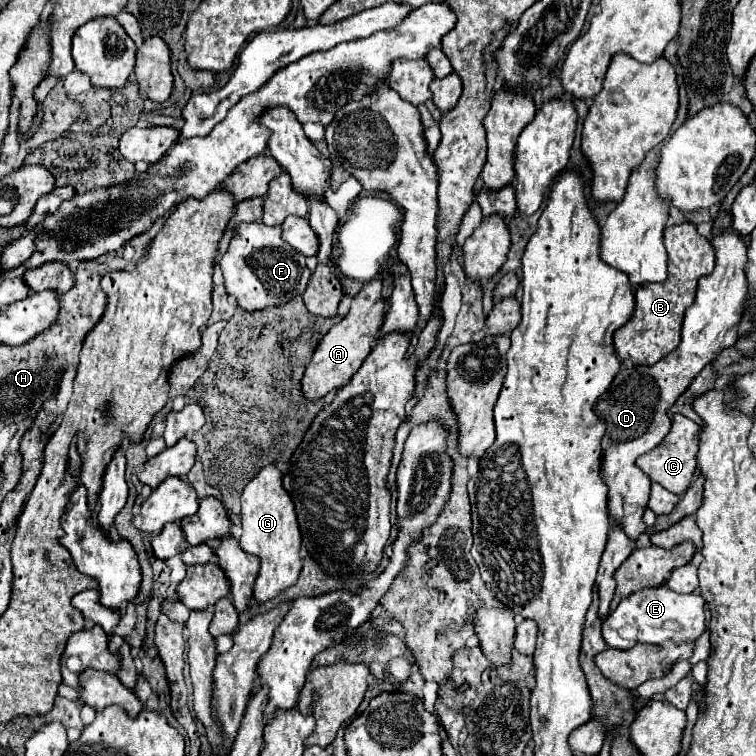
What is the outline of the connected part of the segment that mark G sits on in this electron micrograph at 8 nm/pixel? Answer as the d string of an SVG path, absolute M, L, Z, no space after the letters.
M274 463L266 465L242 491L242 537L240 547L260 557L260 573L254 583L254 599L264 603L286 587L294 585L302 571L302 535L290 493L282 487L282 471Z

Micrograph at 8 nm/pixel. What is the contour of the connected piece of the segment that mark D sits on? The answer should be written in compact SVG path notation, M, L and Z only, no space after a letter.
M722 211L712 225L712 247L716 249L716 269L710 275L704 275L698 283L696 301L684 315L682 325L682 341L680 345L662 357L656 365L642 365L642 367L624 367L608 391L600 395L596 403L596 413L606 419L606 433L602 437L602 479L608 485L608 511L618 525L610 527L608 543L600 559L598 569L598 589L600 589L600 617L608 615L608 605L614 595L614 571L628 559L628 555L636 549L636 541L640 533L646 531L642 523L642 513L648 503L650 495L650 479L642 475L636 467L636 459L654 451L664 435L670 431L670 419L666 411L676 403L676 399L686 391L692 379L716 359L716 355L736 345L738 341L738 325L744 315L746 297L748 297L748 277L746 277L746 263L748 263L748 245L738 231L732 227L732 213Z

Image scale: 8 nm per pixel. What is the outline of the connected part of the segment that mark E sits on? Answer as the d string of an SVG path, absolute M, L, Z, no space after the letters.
M666 585L660 587L644 587L626 599L612 611L602 623L602 637L608 647L628 651L636 643L650 645L670 645L672 641L698 639L704 633L704 599L698 595L682 595L670 591Z

